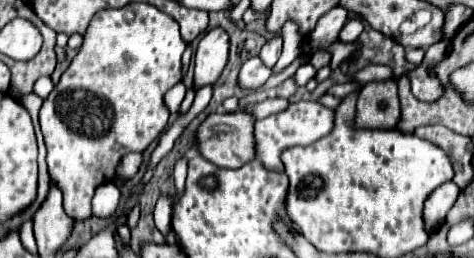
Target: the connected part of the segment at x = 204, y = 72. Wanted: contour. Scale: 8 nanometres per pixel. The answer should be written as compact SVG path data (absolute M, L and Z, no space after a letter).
M211 29L199 41L195 53L195 79L193 89L201 89L203 85L213 85L221 71L225 69L229 59L229 37L223 29Z

